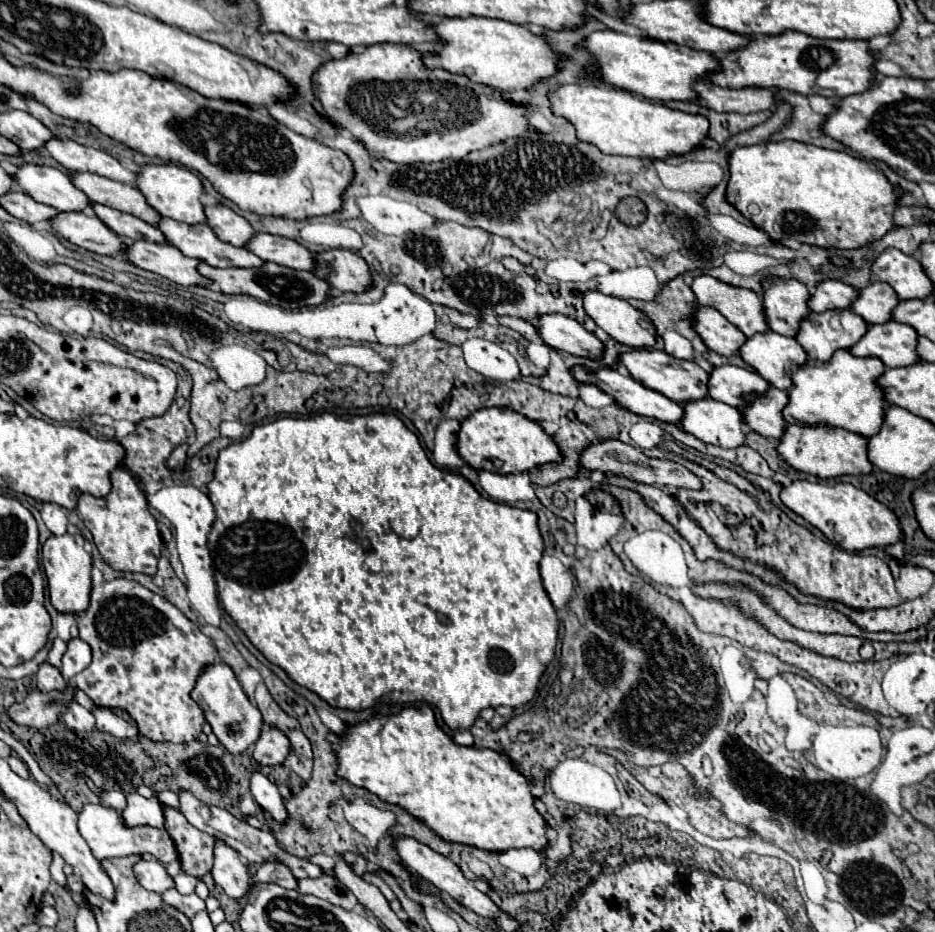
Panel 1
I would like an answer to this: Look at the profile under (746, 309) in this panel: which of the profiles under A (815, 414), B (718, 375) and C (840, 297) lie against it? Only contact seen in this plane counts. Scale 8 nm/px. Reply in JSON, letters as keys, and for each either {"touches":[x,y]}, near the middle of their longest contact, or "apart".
{"A":"apart","B":"apart","C":"apart"}

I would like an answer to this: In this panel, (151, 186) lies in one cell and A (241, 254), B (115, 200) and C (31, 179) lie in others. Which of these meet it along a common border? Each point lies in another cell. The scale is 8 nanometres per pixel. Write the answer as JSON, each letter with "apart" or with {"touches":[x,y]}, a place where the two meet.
{"A":{"touches":[181,221]},"B":{"touches":[146,200]},"C":"apart"}

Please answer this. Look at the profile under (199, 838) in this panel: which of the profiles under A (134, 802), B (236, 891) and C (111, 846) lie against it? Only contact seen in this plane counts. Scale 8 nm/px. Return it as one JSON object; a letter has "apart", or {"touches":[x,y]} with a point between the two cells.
{"A":{"touches":[163,815]},"B":{"touches":[213,856]},"C":{"touches":[173,842]}}

